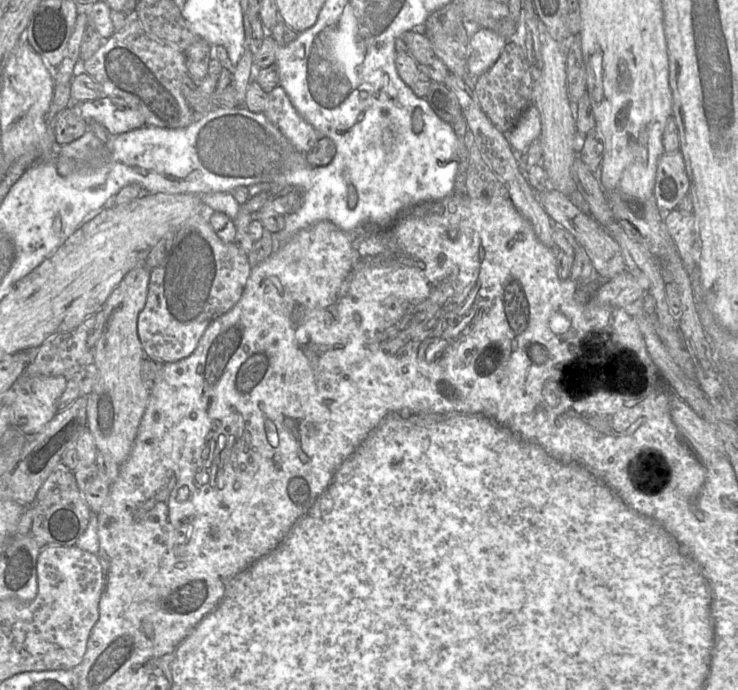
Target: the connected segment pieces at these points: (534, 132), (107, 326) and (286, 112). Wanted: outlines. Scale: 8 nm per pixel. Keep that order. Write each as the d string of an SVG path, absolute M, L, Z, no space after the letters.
M530 105L516 125L507 133L508 141L515 153L523 152L541 134L541 119L538 109Z
M146 265L137 266L114 288L101 308L104 313L104 327L93 348L93 363L98 369L98 378L87 396L86 426L93 435L97 450L108 454L118 465L123 464L131 454L150 396L141 377L145 354L137 333L138 315L146 302L150 273Z
M281 85L268 94L263 113L300 152L308 153L319 140L318 132L297 112Z

